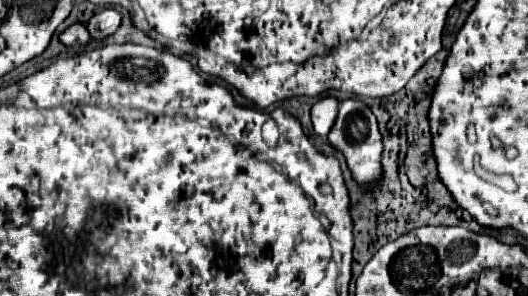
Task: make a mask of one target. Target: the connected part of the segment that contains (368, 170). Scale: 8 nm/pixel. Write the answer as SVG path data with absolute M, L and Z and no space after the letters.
M347 99L341 103L339 107L339 115L337 121L329 133L329 141L335 149L339 149L345 159L347 165L353 173L353 179L365 187L369 185L373 179L381 177L381 151L383 151L383 143L381 143L381 133L377 129L377 119L373 113L369 113L369 109L365 107L363 101L359 99Z

